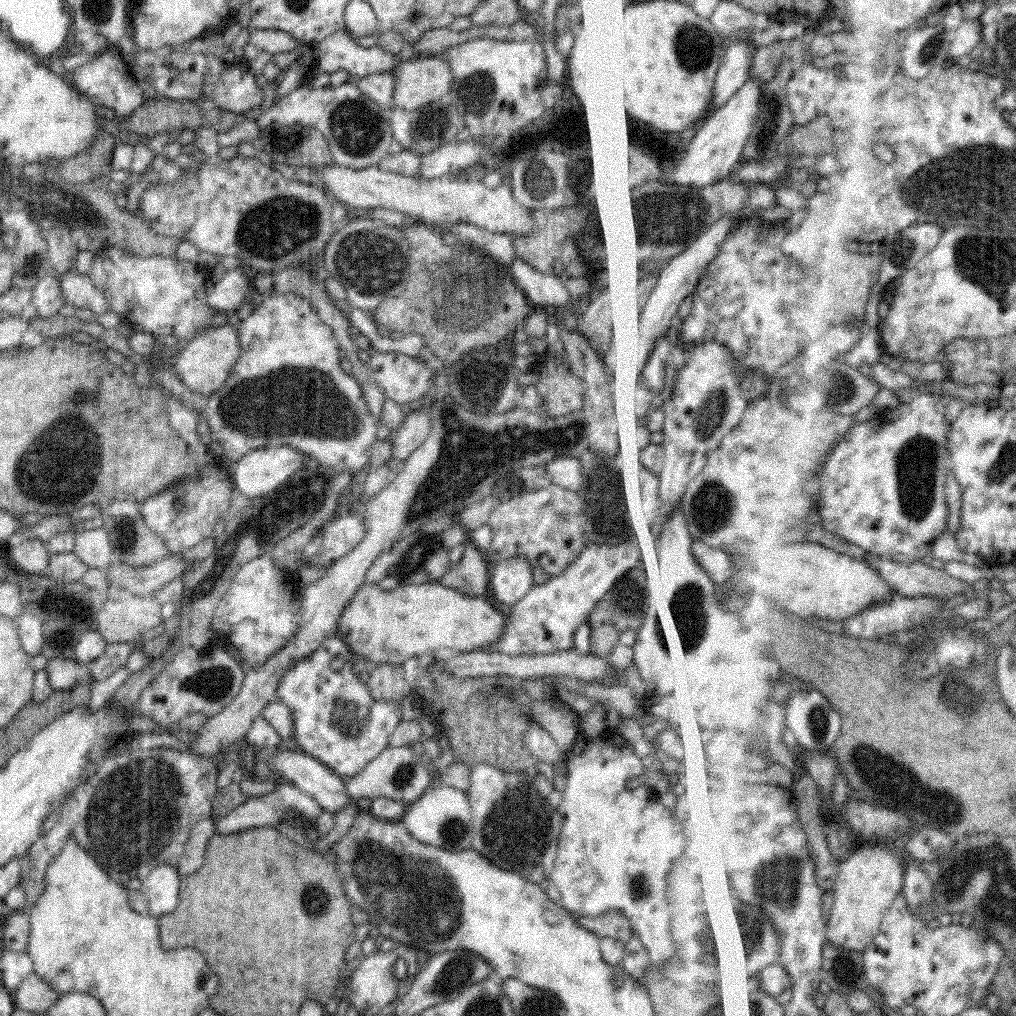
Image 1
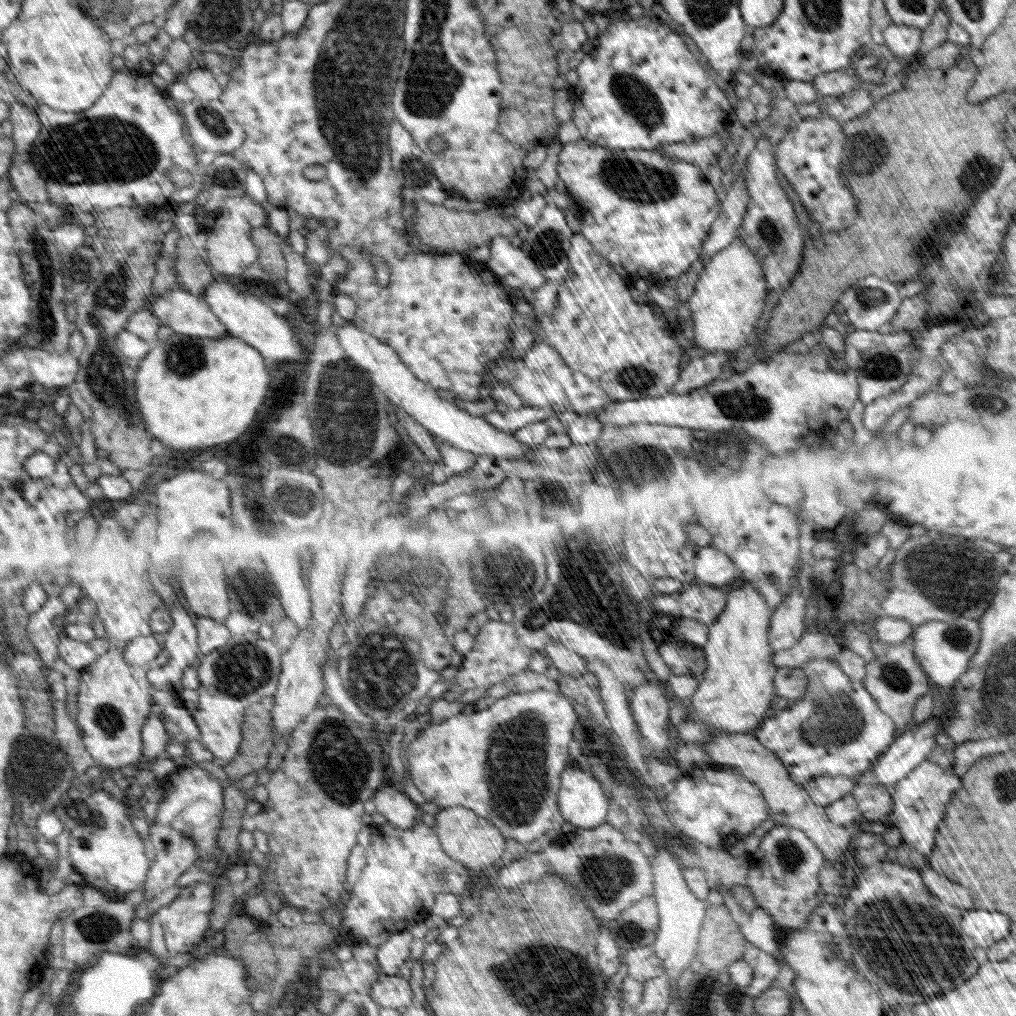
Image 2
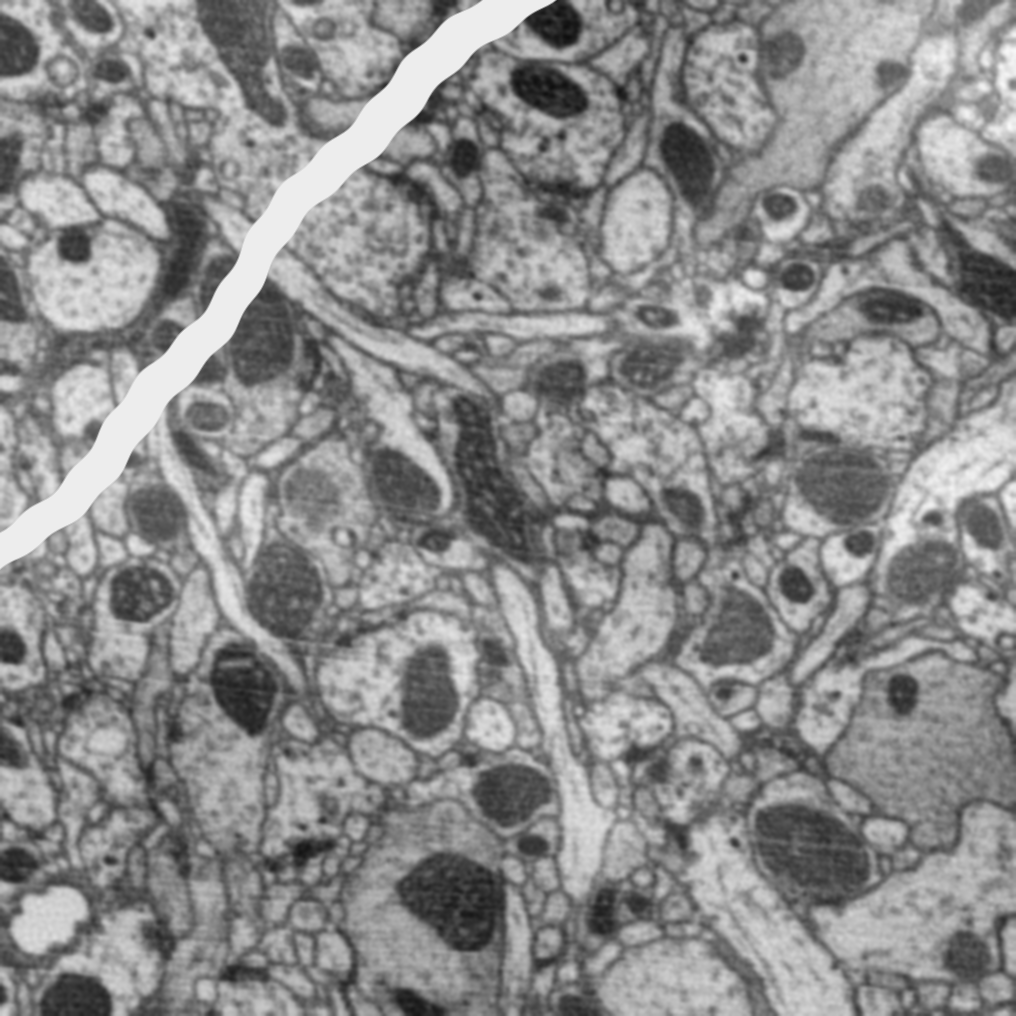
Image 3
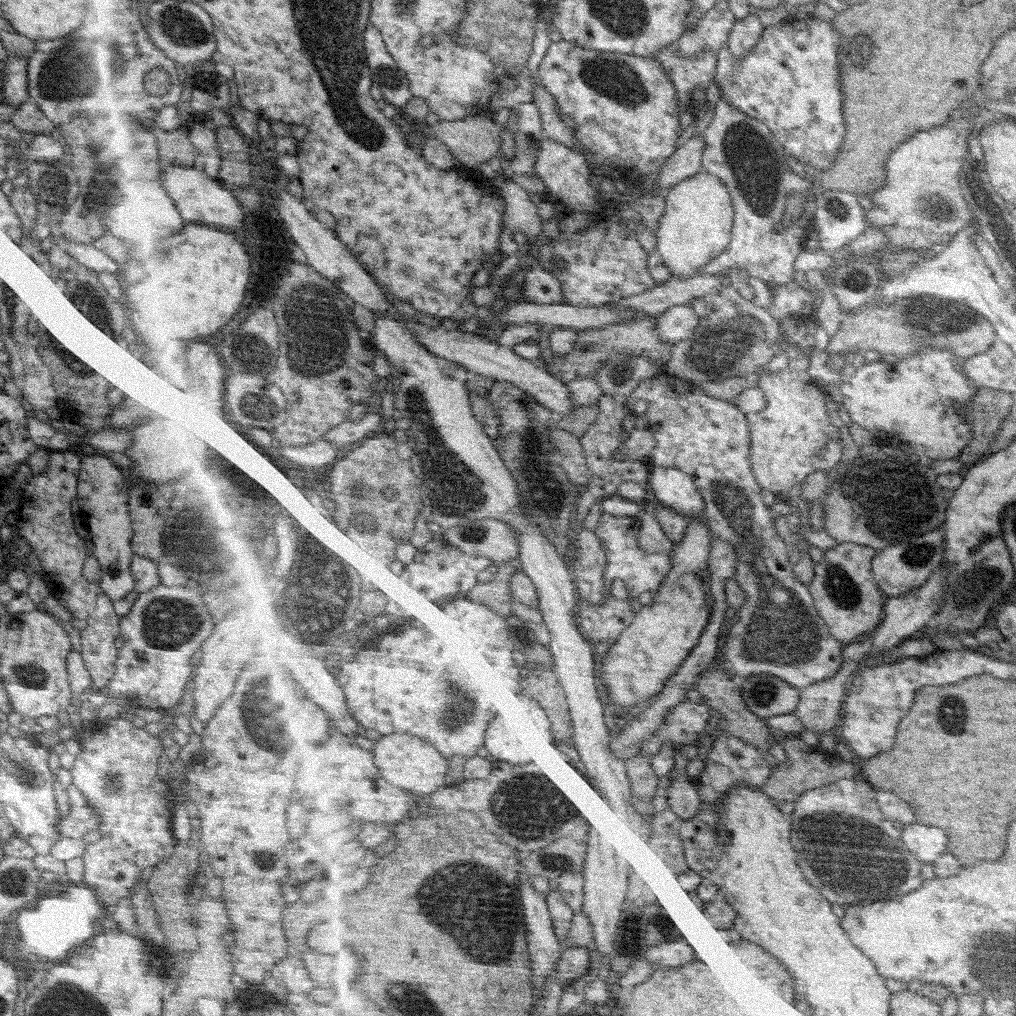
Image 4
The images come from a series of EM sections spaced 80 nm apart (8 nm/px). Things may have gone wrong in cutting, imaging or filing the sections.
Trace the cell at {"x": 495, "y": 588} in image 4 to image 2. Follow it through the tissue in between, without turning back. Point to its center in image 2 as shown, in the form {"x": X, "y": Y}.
{"x": 526, "y": 681}

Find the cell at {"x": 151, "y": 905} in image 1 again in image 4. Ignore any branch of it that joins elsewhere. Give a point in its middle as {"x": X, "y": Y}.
{"x": 925, "y": 843}

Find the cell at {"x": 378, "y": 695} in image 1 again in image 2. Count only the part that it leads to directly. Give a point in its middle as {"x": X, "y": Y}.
{"x": 792, "y": 684}

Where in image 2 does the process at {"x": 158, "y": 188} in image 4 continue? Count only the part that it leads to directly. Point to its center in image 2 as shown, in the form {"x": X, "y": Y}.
{"x": 187, "y": 314}

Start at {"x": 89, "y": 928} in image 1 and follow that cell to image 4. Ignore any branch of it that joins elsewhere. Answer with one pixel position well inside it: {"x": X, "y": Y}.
{"x": 984, "y": 931}

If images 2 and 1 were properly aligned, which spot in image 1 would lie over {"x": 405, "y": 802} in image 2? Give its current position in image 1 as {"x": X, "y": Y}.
{"x": 242, "y": 297}

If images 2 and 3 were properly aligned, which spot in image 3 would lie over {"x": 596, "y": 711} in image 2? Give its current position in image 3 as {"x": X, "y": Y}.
{"x": 507, "y": 634}

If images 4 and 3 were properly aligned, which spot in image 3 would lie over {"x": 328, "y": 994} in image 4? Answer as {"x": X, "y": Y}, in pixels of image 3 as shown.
{"x": 310, "y": 970}

